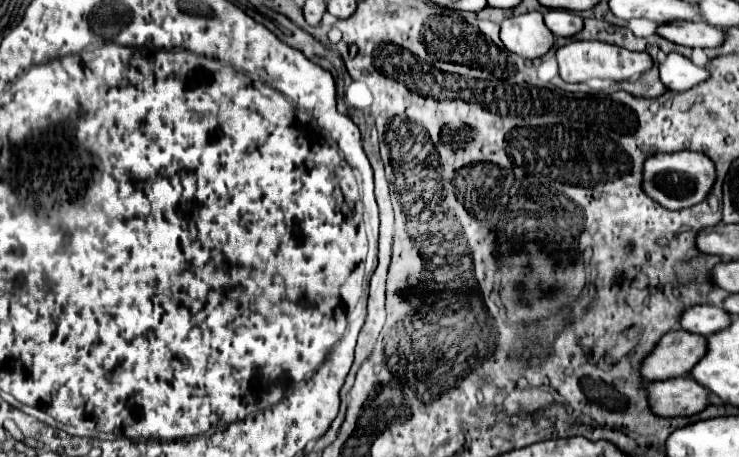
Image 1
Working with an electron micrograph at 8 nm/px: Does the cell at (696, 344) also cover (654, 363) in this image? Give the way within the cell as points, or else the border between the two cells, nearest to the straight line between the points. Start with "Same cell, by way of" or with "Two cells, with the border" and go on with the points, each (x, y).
Same cell, by way of (675, 350)

